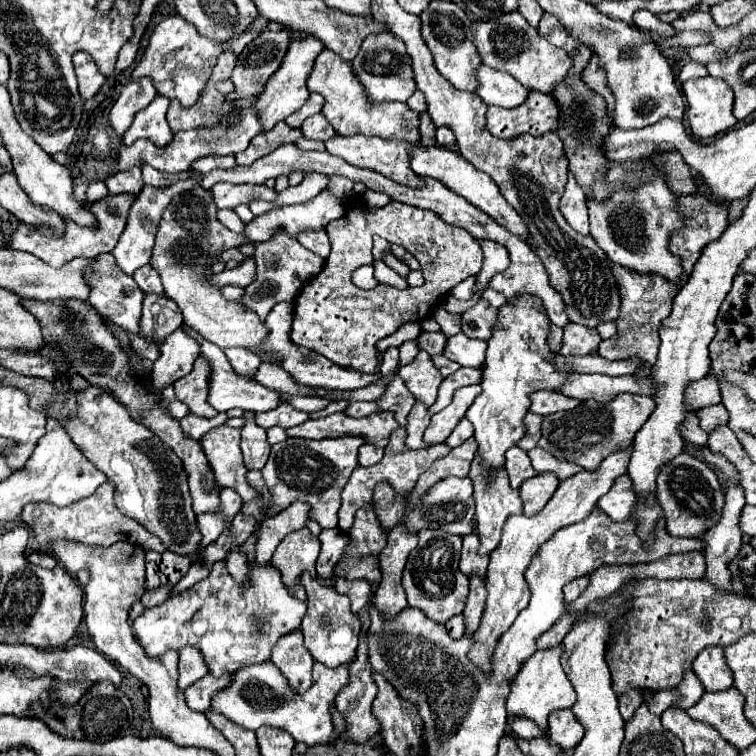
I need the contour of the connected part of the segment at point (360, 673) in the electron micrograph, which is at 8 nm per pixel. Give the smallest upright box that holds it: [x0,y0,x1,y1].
[334,607,378,743]

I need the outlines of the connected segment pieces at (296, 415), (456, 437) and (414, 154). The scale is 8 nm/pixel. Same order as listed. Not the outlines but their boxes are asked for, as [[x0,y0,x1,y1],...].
[[254,403,310,429],[446,417,474,447],[410,145,526,239]]

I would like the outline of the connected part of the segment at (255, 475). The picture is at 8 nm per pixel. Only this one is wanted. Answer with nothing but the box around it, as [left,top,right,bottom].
[134,471,306,677]

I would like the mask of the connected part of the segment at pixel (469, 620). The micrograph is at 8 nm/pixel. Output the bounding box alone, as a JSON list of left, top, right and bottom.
[464,575,486,635]

